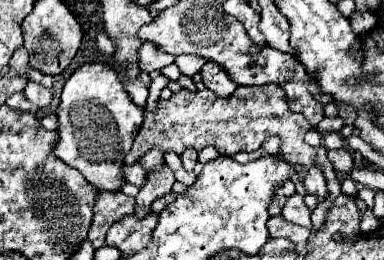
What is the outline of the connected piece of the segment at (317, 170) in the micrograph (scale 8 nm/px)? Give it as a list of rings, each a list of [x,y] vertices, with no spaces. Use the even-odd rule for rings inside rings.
[[[311,166],[305,174],[303,180],[305,188],[309,194],[319,196],[319,200],[323,200],[327,196],[327,186],[325,186],[325,176],[323,176],[323,168],[321,166]]]

